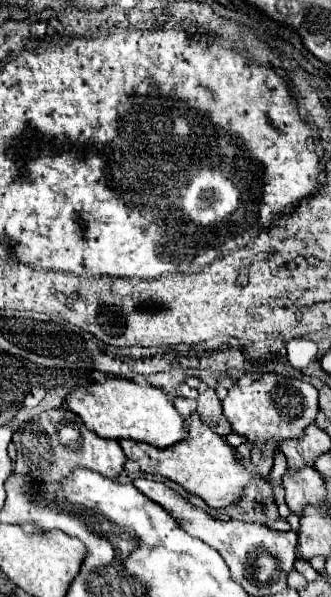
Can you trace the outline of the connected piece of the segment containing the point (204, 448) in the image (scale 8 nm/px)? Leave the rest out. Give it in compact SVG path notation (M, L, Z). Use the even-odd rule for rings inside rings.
M195 412L185 420L185 426L187 426L187 438L163 450L135 440L119 440L119 446L129 460L139 464L143 472L159 474L177 482L187 492L203 498L211 508L225 508L237 502L243 494L243 488L253 480L251 470L237 462L233 448L219 434L211 432L211 428L205 426Z

